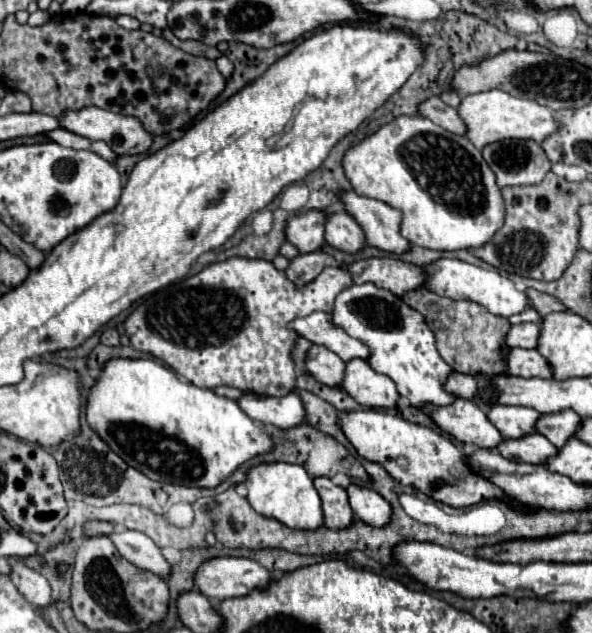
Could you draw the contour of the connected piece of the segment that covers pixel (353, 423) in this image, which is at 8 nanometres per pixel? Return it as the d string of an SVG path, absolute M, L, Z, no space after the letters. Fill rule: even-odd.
M383 410L347 412L339 416L339 424L345 430L349 442L357 448L359 456L381 464L397 482L401 482L403 486L413 486L437 502L453 508L469 508L483 500L503 500L509 508L517 512L531 514L537 510L511 498L489 478L477 474L469 464L467 456L455 446L449 436L443 436L427 426L413 424L401 416L391 416ZM401 458L405 458L407 462L405 468L399 466Z

